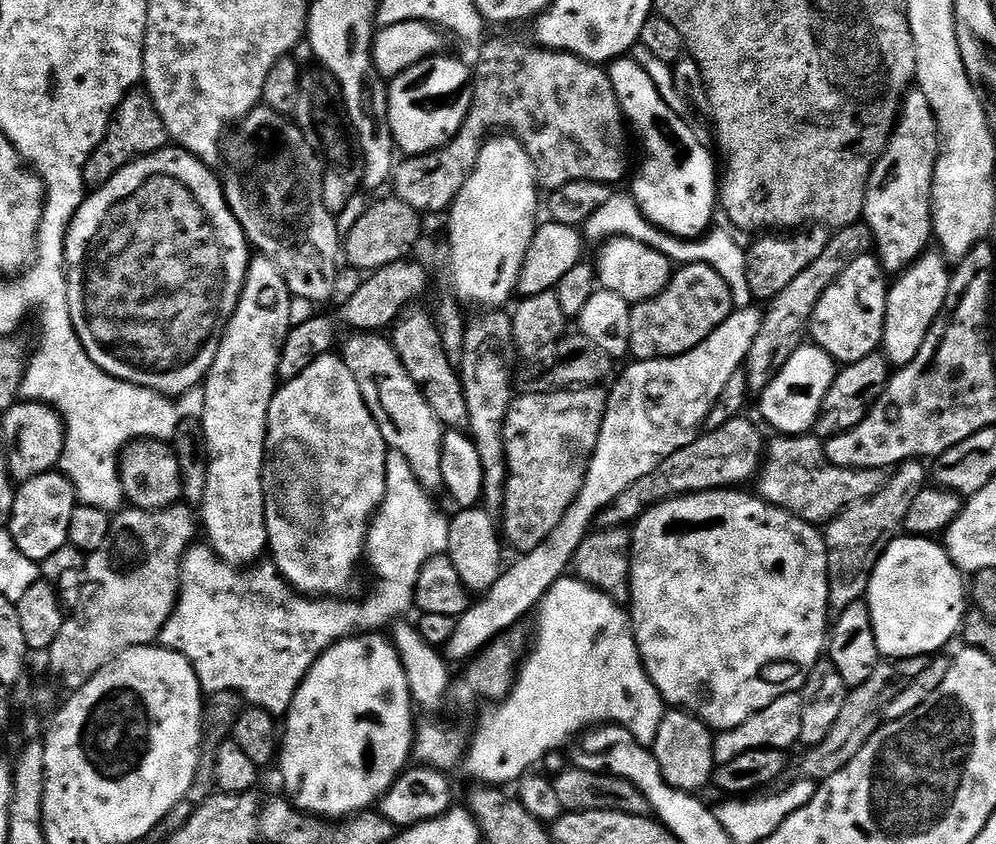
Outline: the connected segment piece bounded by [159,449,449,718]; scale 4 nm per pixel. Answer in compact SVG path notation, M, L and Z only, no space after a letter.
M389 449L386 472L387 494L369 524L365 544L365 559L367 563L372 563L377 584L372 596L365 598L364 604L355 604L348 600L352 598L313 598L303 595L289 587L284 581L284 575L272 562L257 563L241 571L237 565L228 563L204 542L193 544L185 552L184 562L180 566L180 597L176 600L176 608L170 614L166 626L160 631L159 643L182 654L192 663L200 680L200 687L205 693L238 692L251 707L264 708L277 718L287 717L301 682L317 658L331 644L338 643L345 636L368 634L373 630L383 629L380 628L383 624L391 625L407 617L404 615L408 611L413 611L418 574L422 574L422 566L426 566L430 558L447 553L449 517L440 512L431 493L425 491L415 478L410 462L398 451Z

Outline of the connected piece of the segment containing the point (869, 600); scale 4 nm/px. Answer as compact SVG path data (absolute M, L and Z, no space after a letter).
M901 534L882 554L868 583L866 603L881 657L890 660L931 657L955 636L957 639L964 626L970 592L966 587L965 573L948 557L948 549L943 543Z

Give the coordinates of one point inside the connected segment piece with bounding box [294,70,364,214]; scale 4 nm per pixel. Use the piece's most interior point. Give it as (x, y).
(321, 114)

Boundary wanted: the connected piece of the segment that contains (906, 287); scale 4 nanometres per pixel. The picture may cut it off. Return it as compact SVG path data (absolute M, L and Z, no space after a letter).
M936 250L925 252L915 264L895 277L894 283L888 289L882 345L884 357L893 369L902 369L914 362L914 358L918 358L918 350L922 350L934 322L942 314L951 289L952 272L949 261Z

